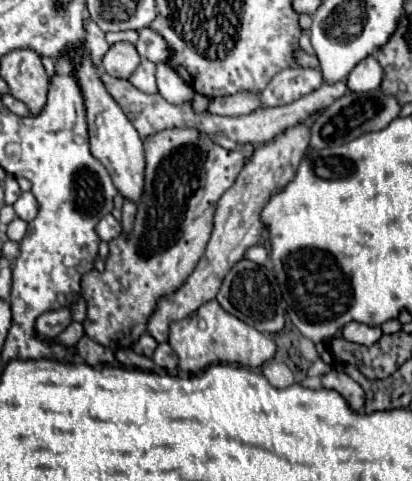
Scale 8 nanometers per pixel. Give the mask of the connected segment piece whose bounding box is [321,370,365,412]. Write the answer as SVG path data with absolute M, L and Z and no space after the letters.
M329 370L327 374L321 376L321 386L339 392L339 394L347 400L347 404L351 406L353 412L361 412L361 410L363 410L365 392L363 392L363 388L361 388L351 376L347 376L345 372Z

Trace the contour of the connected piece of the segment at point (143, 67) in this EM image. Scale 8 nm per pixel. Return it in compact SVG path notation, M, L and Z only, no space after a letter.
M141 60L137 70L129 76L129 82L139 88L145 94L155 94L157 84L155 84L155 64L149 60Z

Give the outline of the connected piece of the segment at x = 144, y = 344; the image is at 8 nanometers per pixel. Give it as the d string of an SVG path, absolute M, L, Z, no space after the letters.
M143 334L143 336L137 340L137 344L133 346L133 350L135 350L137 354L141 354L141 356L153 356L155 348L157 348L157 342L155 342L149 334Z

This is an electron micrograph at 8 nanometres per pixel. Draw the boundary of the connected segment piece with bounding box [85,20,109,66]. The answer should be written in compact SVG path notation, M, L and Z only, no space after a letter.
M93 20L85 22L85 28L87 28L87 50L89 50L91 58L93 58L93 62L99 66L103 54L109 48L109 44L105 40L105 32Z

